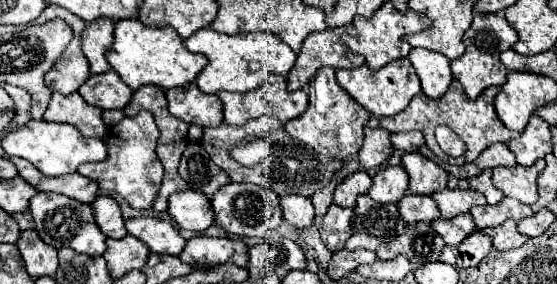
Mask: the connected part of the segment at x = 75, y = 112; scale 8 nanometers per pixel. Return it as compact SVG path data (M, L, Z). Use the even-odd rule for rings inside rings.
M52 92L50 104L42 116L46 122L68 122L76 126L84 136L104 136L106 126L102 122L102 110L88 104L78 92L62 96Z

